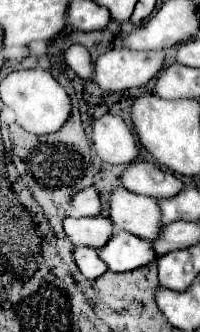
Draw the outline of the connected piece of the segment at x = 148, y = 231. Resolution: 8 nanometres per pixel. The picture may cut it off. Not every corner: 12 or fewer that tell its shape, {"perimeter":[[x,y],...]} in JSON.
{"perimeter":[[123,186],[109,194],[109,220],[153,240],[161,224],[157,200]]}

